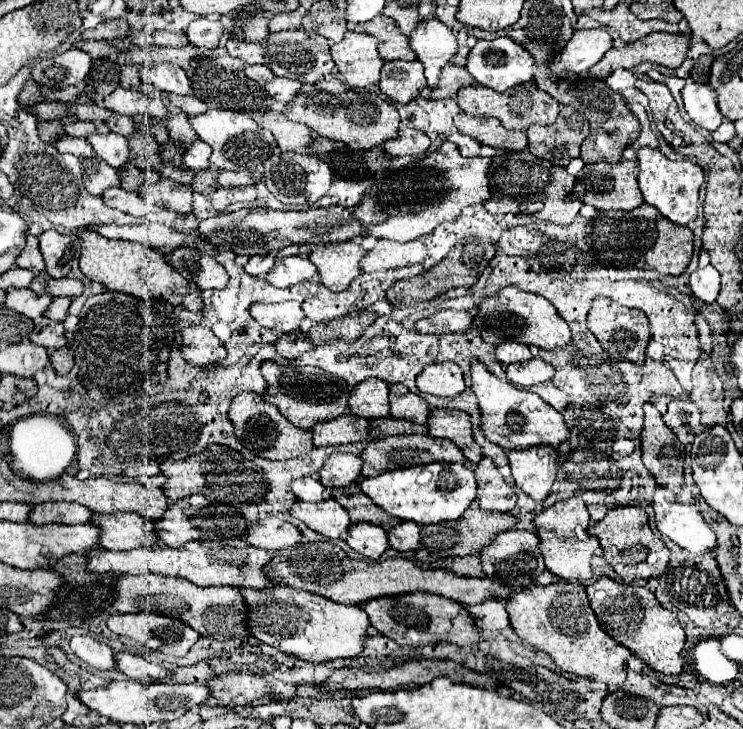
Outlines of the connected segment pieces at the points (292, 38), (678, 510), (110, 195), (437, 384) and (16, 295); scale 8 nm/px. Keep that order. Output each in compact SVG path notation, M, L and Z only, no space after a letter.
M304 29L272 33L268 37L268 41L264 43L264 55L266 55L266 63L270 65L274 75L296 79L300 83L316 83L316 81L324 79L326 75L338 71L330 57L328 39L318 37L316 33L306 33Z
M656 487L652 507L656 513L656 529L660 531L660 535L672 539L682 549L700 555L716 547L716 537L704 523L698 507L680 505L672 497L666 497L662 487Z
M110 187L104 191L102 195L104 203L108 207L114 207L114 209L120 209L128 215L134 215L134 217L144 217L146 215L146 205L144 205L144 199L140 199L138 193L130 193L122 187Z
M454 361L432 363L418 377L416 387L420 393L432 393L438 397L454 397L464 391L462 369Z
M12 289L12 291L8 291L4 305L30 319L36 319L36 317L44 315L44 311L48 309L50 303L52 303L52 297L48 293L36 295L32 289Z

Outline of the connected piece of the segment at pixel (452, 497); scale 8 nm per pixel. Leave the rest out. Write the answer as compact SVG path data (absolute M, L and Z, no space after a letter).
M430 463L420 467L386 471L376 477L362 479L360 489L392 517L398 517L402 521L414 521L420 525L454 521L476 499L474 471L468 465L458 463Z

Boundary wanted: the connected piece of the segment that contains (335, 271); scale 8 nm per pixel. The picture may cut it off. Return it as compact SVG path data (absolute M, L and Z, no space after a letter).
M354 241L330 243L316 247L310 253L310 261L318 267L320 281L330 291L344 291L352 283L352 279L358 277L358 263L364 259L364 253L366 249L362 249Z

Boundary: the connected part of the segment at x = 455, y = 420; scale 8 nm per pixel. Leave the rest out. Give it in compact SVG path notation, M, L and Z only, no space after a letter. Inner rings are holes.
M432 409L428 421L428 433L432 437L444 437L454 441L466 455L468 461L478 463L482 459L482 449L472 437L470 415L458 409Z

